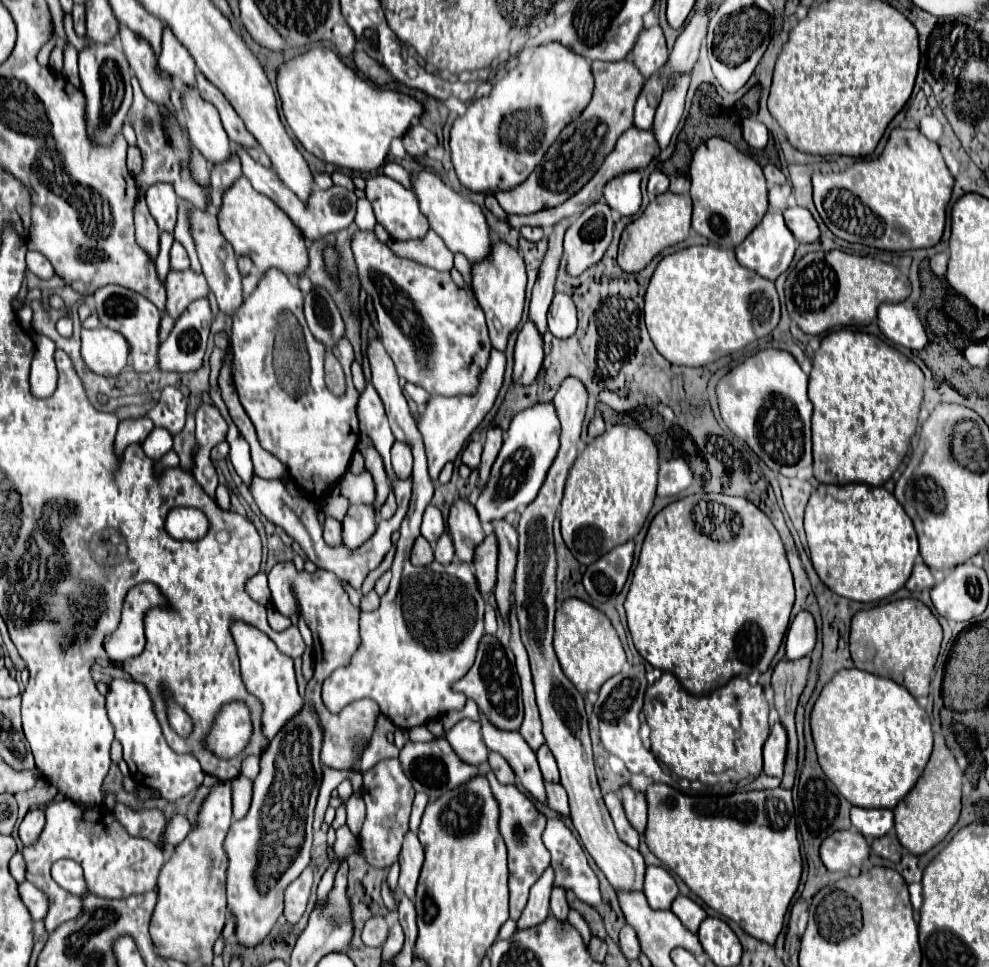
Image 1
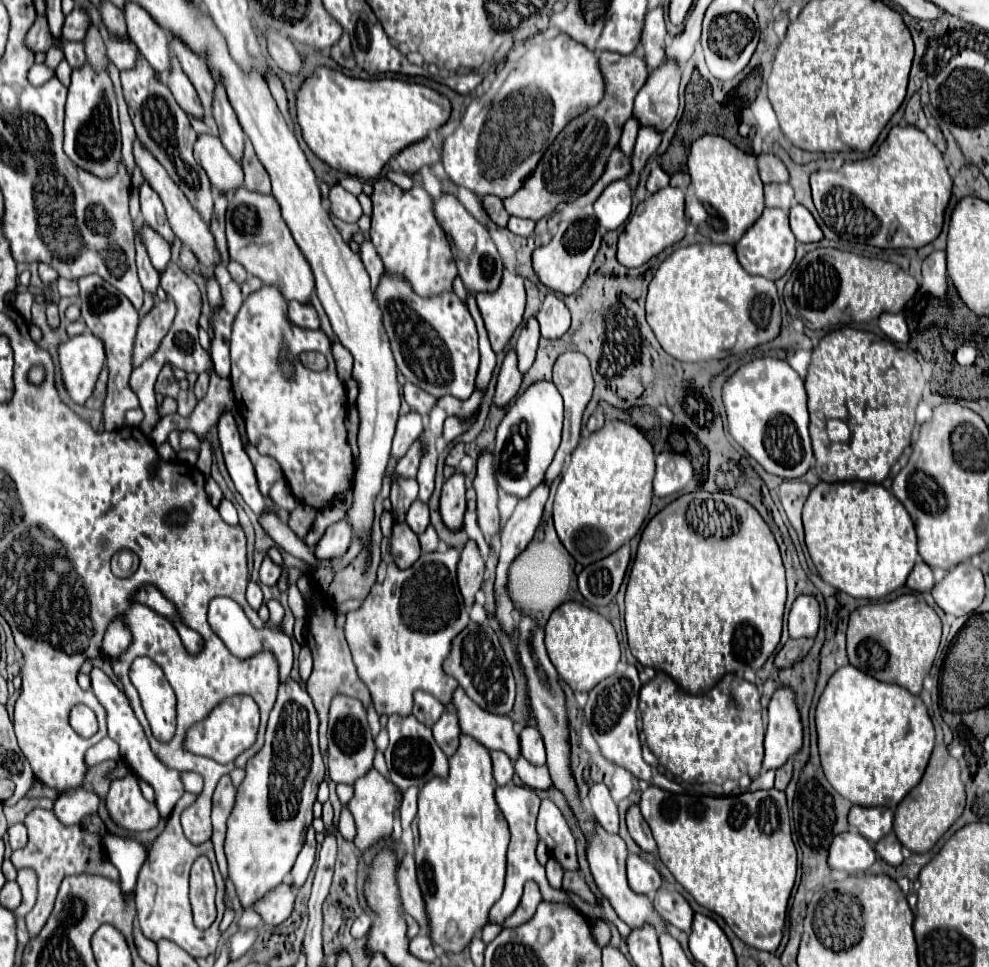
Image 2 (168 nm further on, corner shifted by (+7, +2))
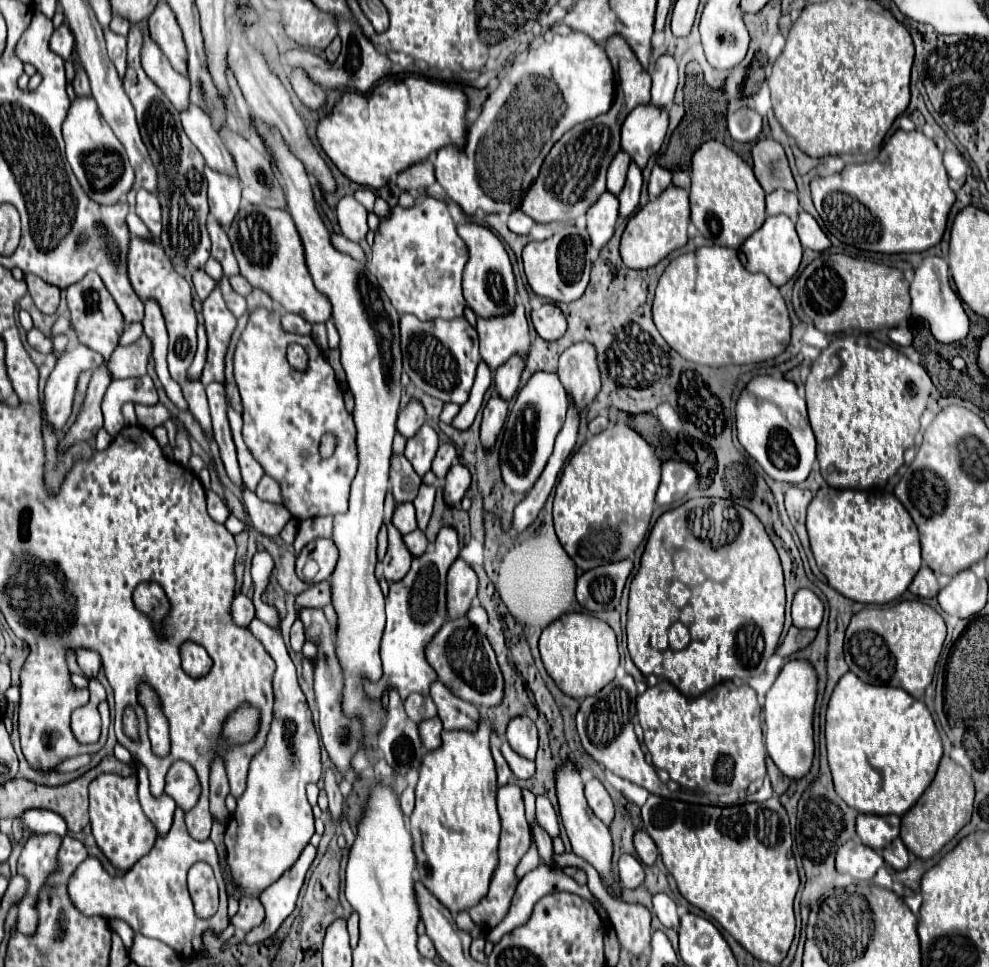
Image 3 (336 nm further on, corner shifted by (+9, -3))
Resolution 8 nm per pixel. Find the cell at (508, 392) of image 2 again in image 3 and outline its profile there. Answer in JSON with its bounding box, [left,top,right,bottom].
[481,393,507,447]

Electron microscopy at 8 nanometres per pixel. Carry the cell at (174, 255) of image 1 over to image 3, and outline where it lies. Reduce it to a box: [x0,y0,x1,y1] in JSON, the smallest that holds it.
[193,269,217,299]

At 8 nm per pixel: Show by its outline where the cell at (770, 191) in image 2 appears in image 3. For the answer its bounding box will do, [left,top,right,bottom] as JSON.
[767,189,799,221]

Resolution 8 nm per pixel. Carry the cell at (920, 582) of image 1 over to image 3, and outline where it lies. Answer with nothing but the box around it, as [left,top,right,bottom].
[909,565,939,599]

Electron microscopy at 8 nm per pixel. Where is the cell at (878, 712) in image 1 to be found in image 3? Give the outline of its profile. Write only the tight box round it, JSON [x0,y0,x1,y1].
[825,673,943,815]

